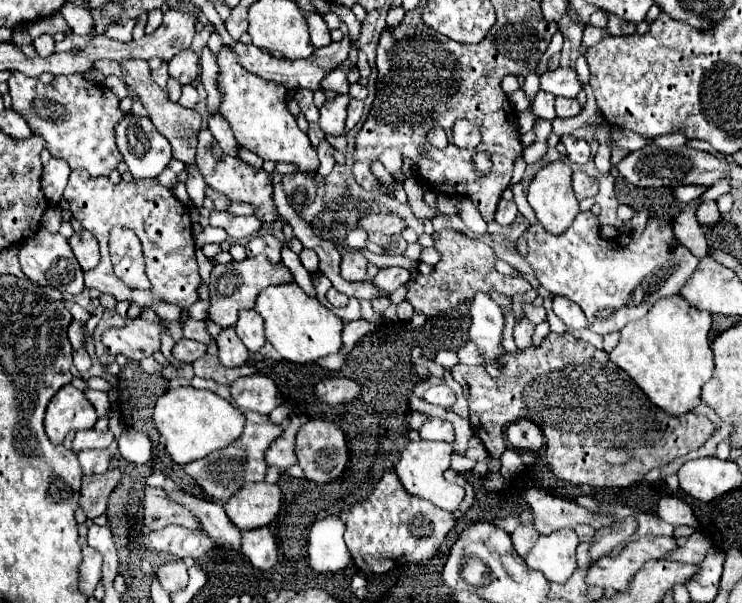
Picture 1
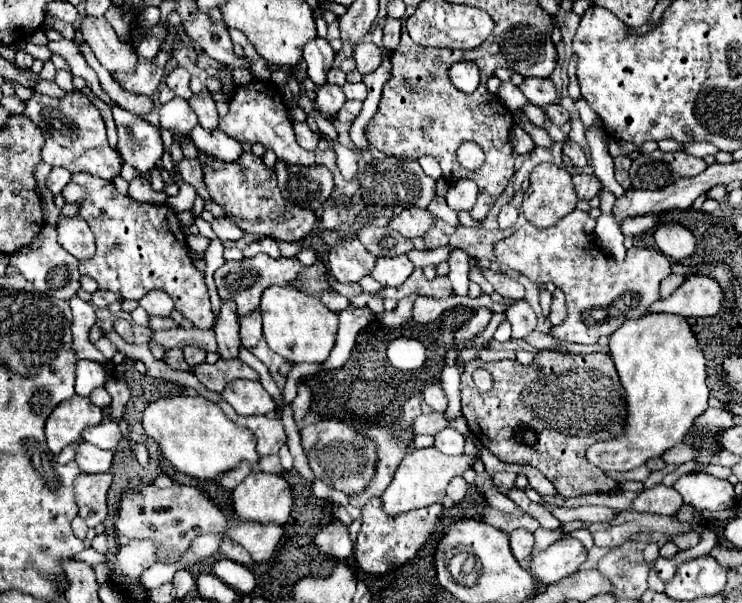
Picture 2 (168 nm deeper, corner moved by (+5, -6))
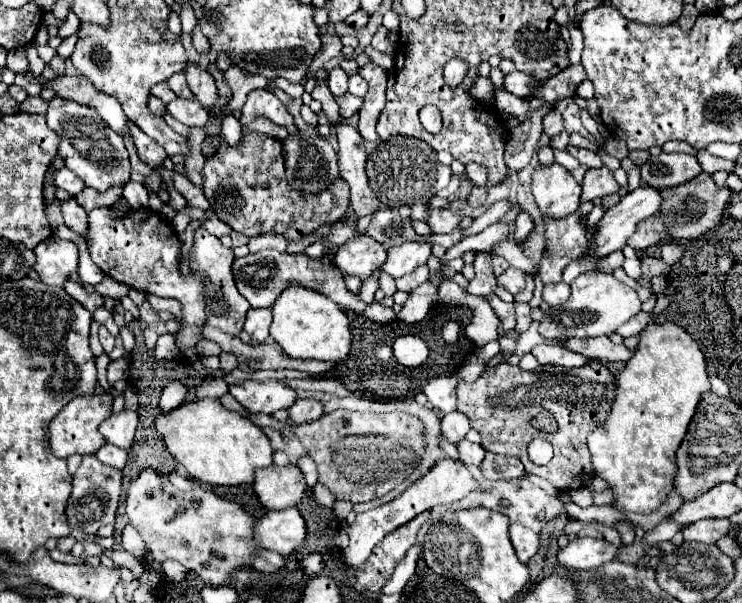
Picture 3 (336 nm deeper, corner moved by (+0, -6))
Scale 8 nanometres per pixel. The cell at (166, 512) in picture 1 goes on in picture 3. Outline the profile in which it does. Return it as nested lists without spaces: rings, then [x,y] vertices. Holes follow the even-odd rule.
[[[143,470],[129,486],[125,514],[157,562],[177,560],[187,570],[197,572],[209,586],[221,586],[231,578],[231,572],[249,566],[251,554],[257,548],[251,534],[255,520],[239,504],[203,488],[181,494],[165,476],[153,470]]]

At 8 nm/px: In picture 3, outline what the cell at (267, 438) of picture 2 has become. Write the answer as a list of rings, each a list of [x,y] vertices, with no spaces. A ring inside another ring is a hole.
[[[297,400],[289,410],[289,424],[303,424],[303,422],[311,422],[317,420],[323,414],[323,408],[317,400]]]

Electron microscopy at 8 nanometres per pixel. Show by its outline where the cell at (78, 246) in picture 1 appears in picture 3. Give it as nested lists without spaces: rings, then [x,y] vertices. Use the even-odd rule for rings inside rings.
[[[75,198],[61,202],[61,212],[65,224],[81,238],[87,238],[87,212],[75,202]]]

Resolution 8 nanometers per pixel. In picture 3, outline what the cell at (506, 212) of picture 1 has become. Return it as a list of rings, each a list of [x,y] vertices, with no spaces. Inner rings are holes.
[[[519,212],[517,218],[515,218],[515,240],[517,242],[525,240],[527,234],[531,232],[531,228],[533,228],[533,222],[531,222],[529,214],[527,212]]]

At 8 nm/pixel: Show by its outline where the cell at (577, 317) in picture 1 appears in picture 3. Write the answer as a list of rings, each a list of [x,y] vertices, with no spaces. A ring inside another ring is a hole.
[[[565,282],[547,284],[547,286],[543,288],[543,300],[545,300],[549,306],[553,306],[553,308],[559,308],[561,304],[565,304],[567,298],[569,298],[569,294],[571,294],[571,286],[565,284]]]

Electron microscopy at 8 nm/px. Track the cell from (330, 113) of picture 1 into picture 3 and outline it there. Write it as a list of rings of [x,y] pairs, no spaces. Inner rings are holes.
[[[337,66],[329,72],[327,84],[329,84],[329,90],[333,96],[343,96],[347,92],[347,74]]]

